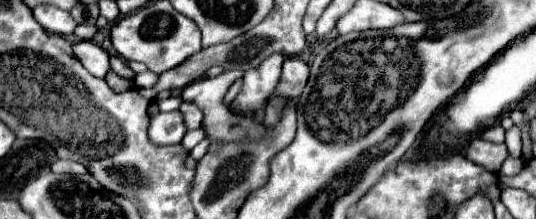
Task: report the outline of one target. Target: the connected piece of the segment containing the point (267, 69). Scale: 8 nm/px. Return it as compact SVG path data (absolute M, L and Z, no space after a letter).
M275 53L267 57L259 67L249 69L243 77L243 91L235 97L231 111L239 115L249 115L251 111L261 109L261 105L271 97L281 77L283 61L285 57L281 53Z

